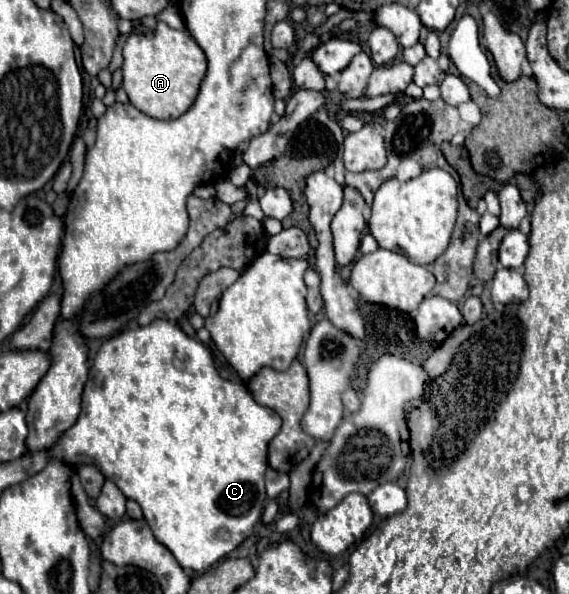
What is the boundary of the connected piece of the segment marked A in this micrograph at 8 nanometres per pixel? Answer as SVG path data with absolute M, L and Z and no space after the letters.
M159 22L151 32L131 34L123 46L123 90L133 106L153 118L179 118L195 100L207 72L207 58L187 34Z

